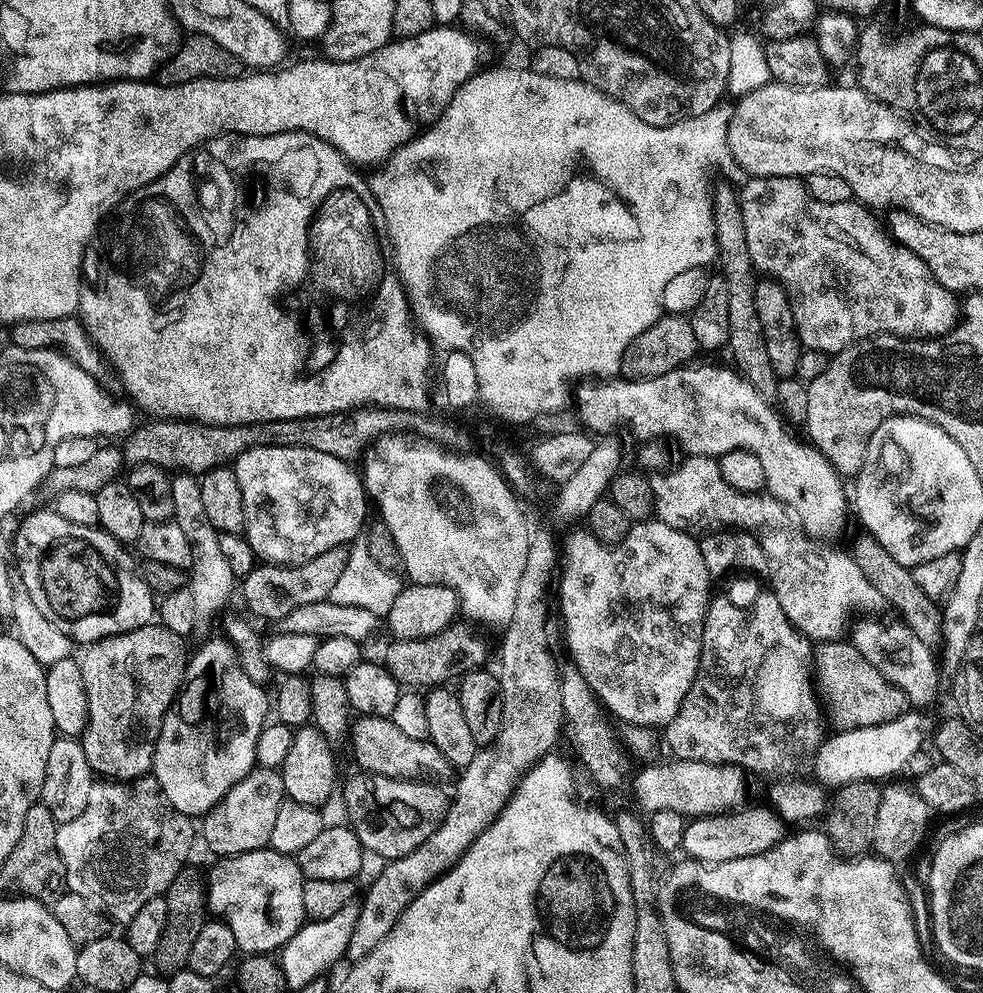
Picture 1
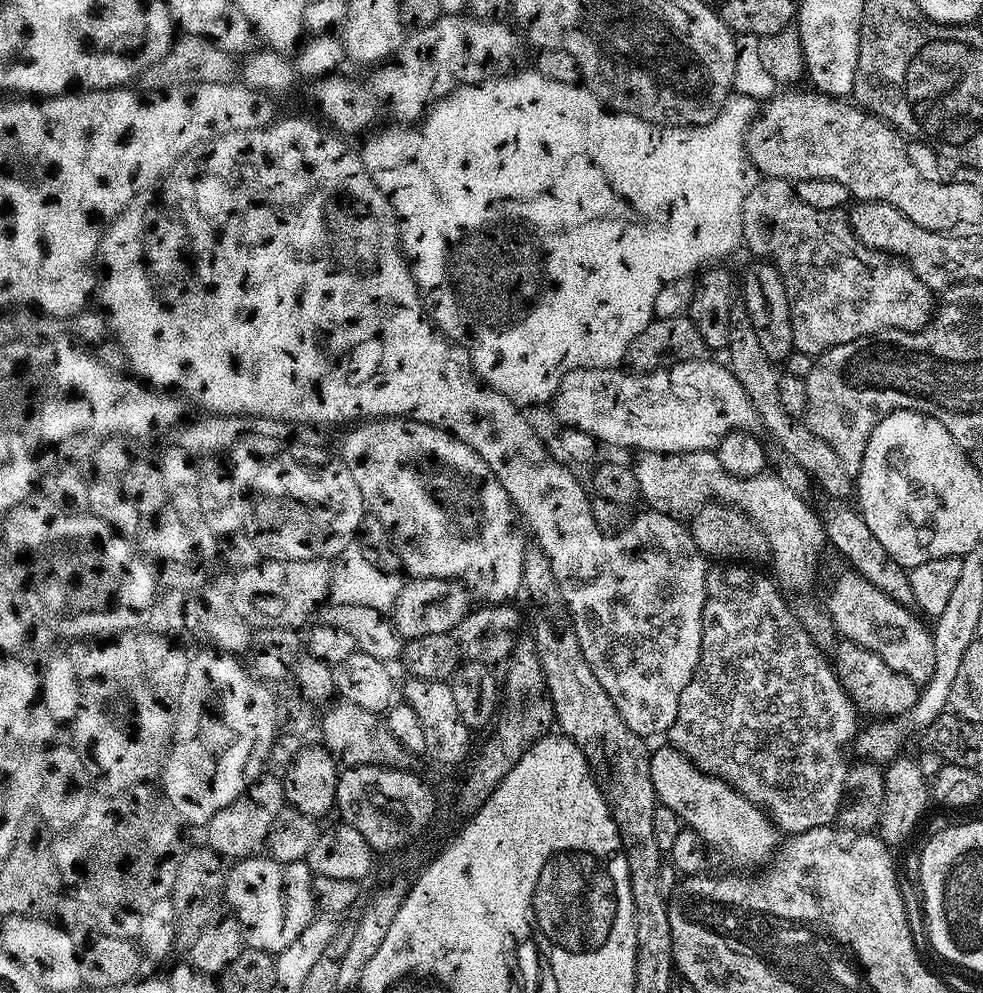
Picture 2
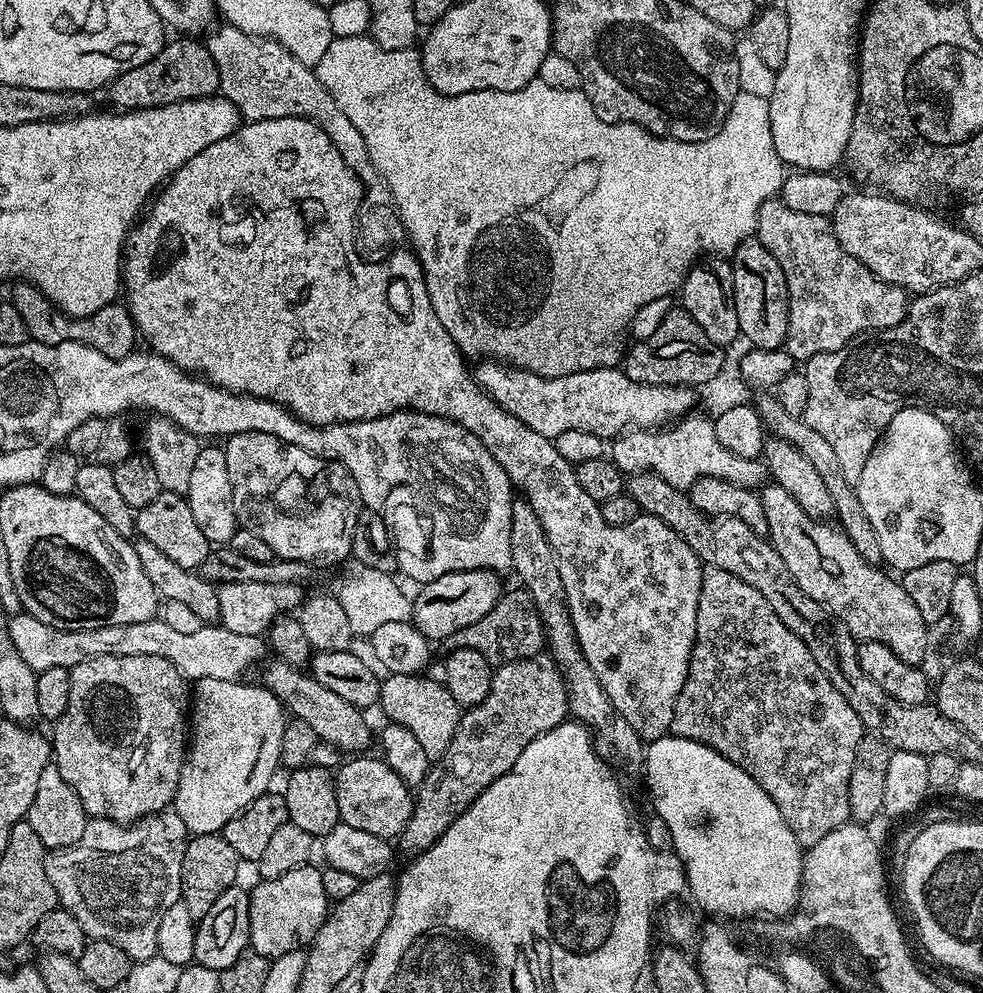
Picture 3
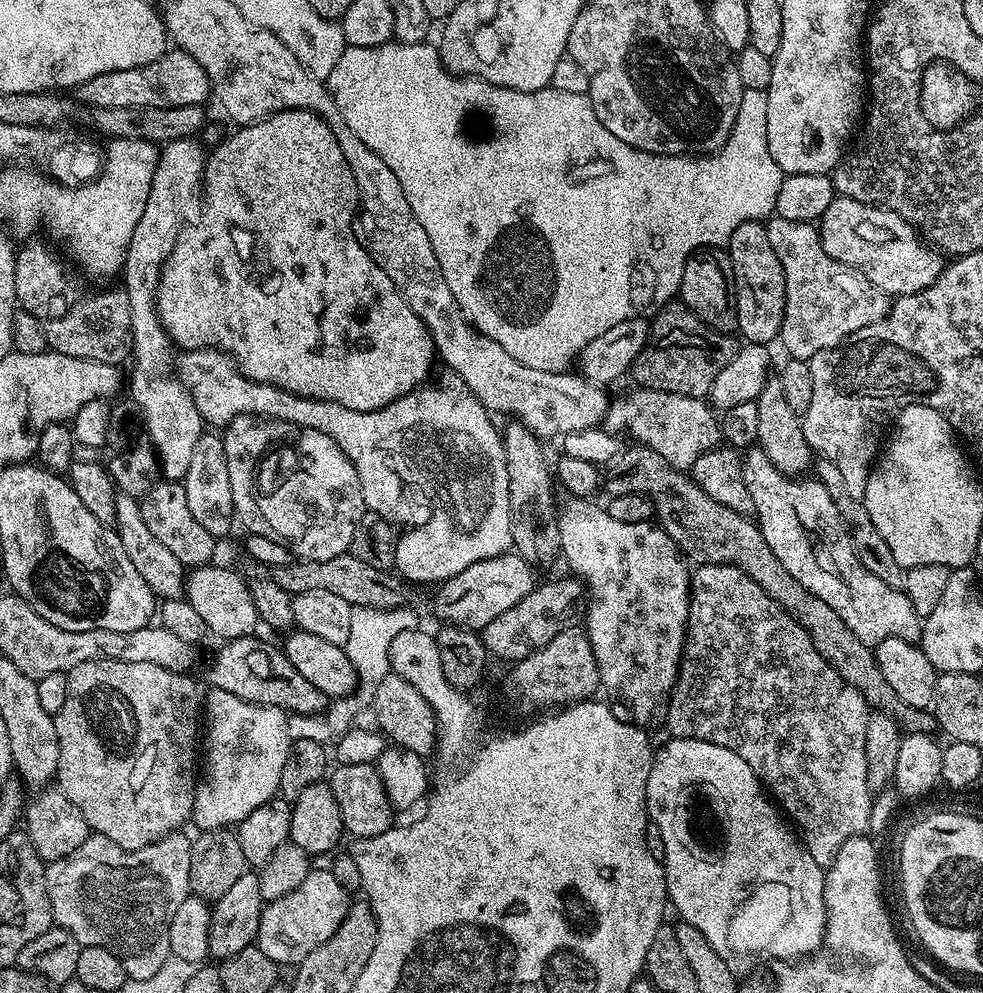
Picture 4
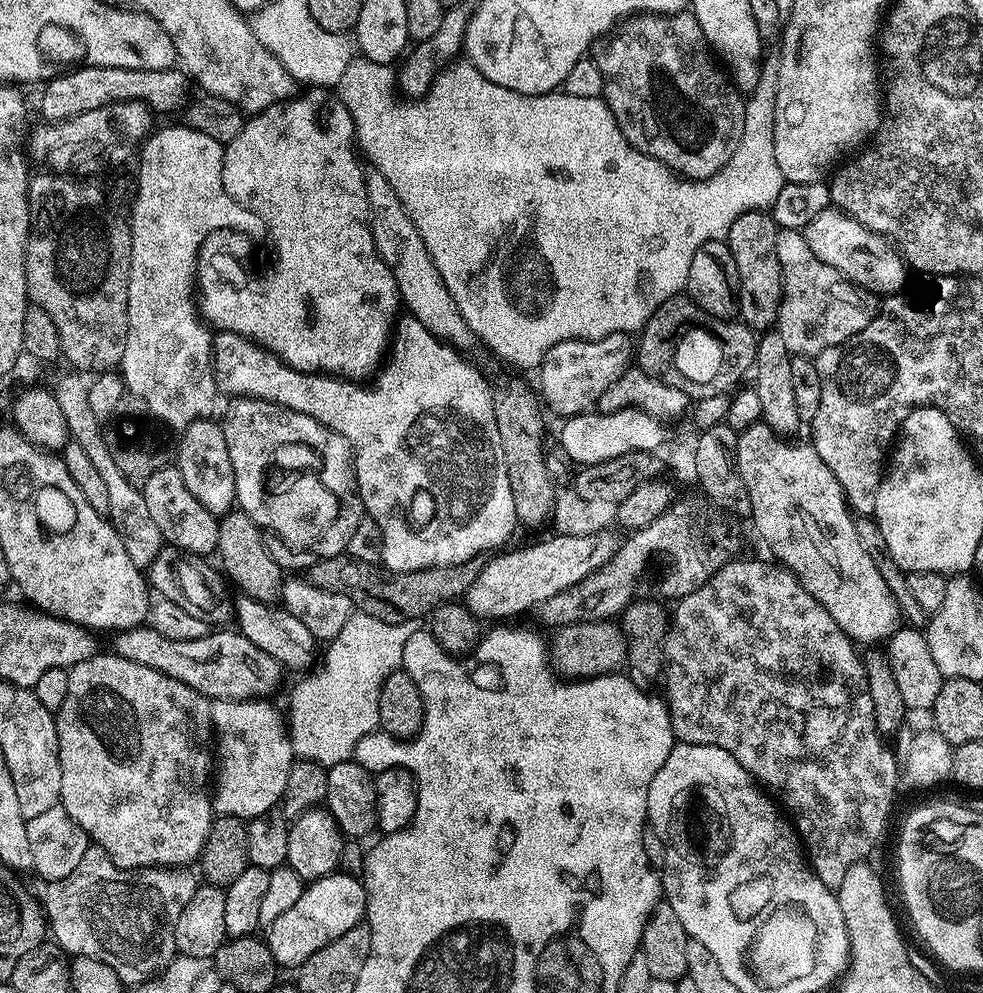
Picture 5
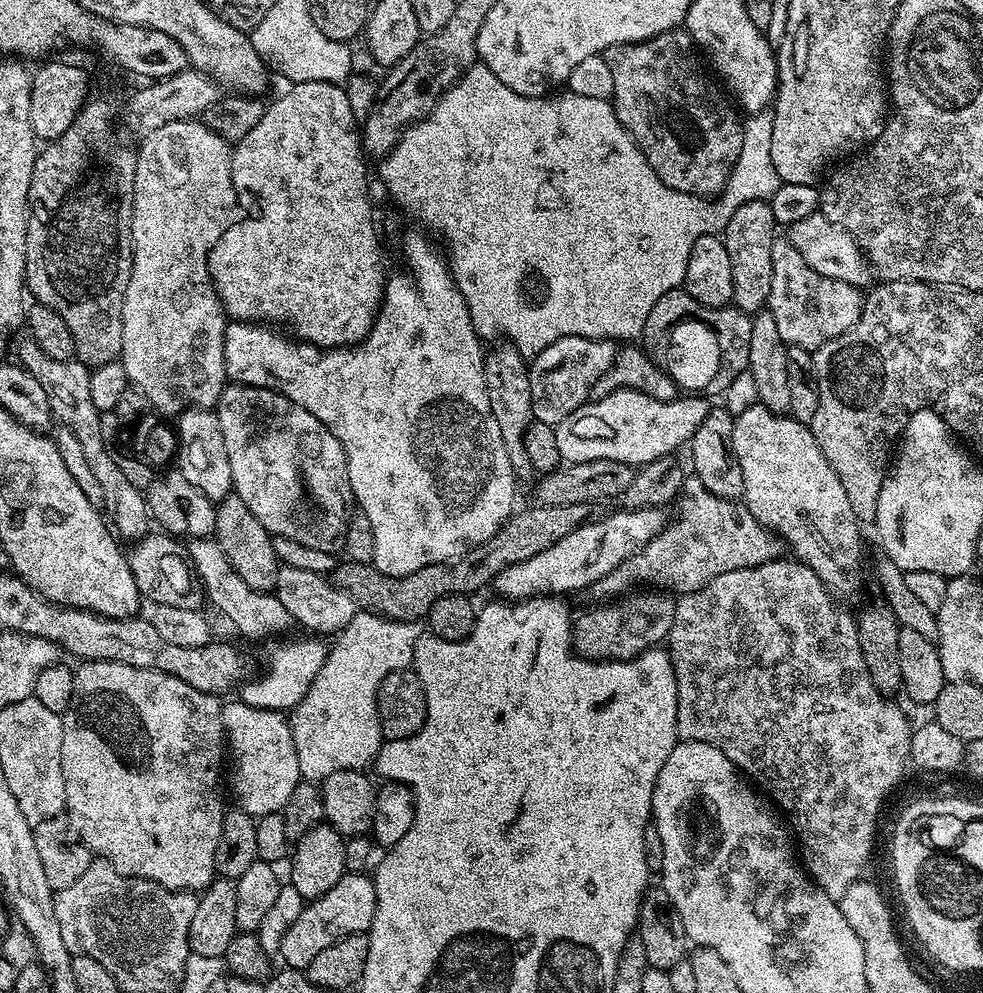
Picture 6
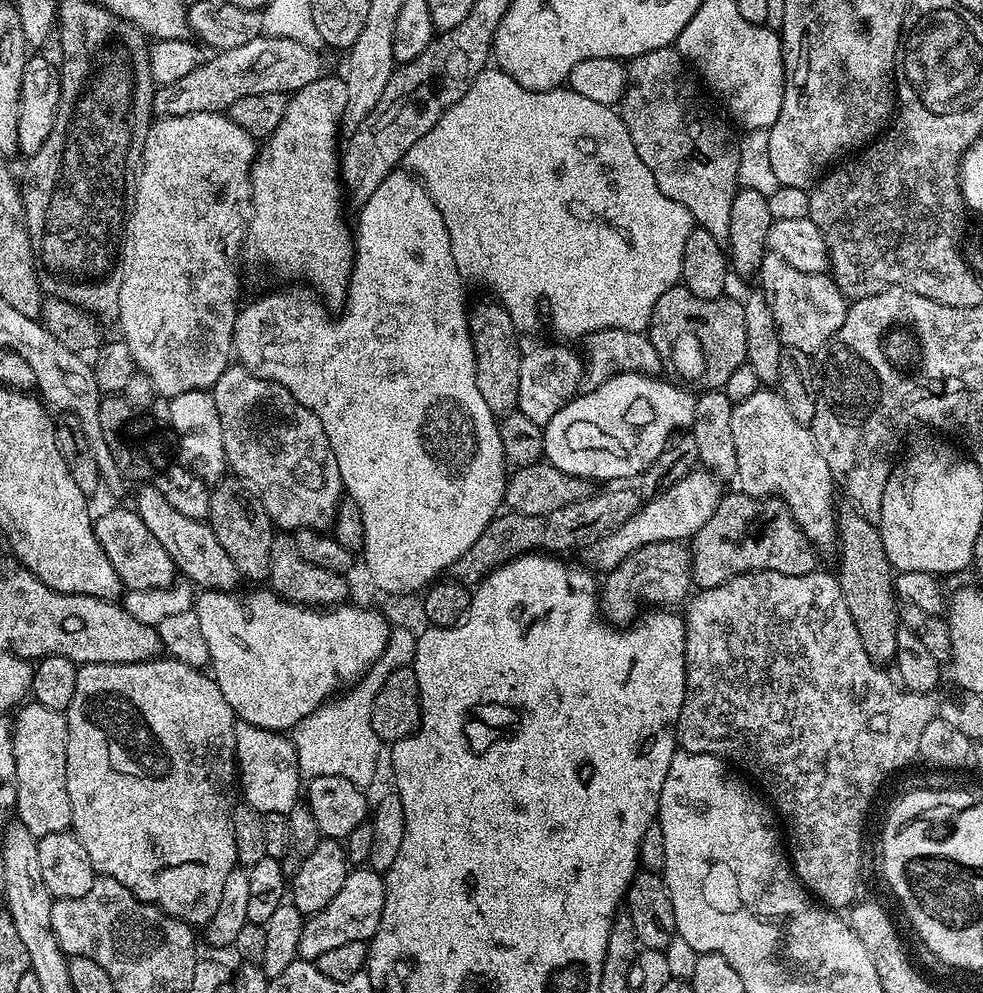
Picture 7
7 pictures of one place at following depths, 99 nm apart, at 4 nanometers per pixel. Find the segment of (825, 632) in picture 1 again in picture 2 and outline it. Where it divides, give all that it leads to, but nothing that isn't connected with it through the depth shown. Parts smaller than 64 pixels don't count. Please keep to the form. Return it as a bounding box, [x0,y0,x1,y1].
[632,450,826,590]

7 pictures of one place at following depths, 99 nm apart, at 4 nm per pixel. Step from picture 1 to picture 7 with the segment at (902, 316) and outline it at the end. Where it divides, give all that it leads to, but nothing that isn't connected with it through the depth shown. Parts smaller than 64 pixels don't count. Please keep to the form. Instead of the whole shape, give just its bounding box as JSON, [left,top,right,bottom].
[759,252,850,354]

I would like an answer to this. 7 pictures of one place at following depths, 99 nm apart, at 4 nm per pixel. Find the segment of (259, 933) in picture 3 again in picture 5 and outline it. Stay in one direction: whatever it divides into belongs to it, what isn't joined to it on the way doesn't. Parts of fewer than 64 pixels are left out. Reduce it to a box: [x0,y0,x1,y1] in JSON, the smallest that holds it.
[266,870,367,969]

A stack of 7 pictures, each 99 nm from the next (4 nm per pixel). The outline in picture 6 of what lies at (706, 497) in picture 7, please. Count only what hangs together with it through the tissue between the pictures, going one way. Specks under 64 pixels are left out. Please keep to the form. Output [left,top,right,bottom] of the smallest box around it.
[494,508,666,602]

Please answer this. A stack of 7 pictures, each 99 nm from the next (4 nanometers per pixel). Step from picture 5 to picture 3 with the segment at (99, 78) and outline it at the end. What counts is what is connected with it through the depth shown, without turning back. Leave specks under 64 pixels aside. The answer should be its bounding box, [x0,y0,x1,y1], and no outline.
[106,38,219,109]

